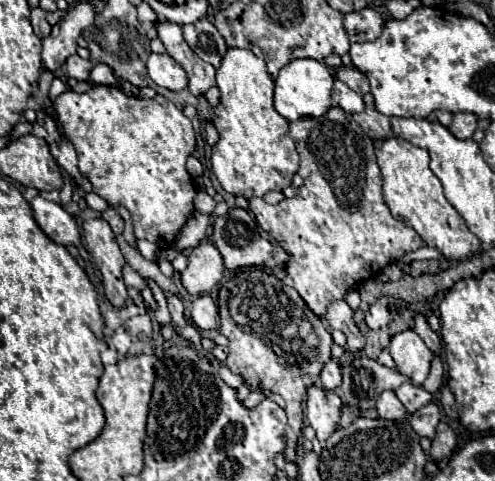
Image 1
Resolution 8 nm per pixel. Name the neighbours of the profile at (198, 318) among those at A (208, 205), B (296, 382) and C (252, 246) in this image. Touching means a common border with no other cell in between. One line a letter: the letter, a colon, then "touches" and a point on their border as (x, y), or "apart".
A: apart
B: touches (218, 311)
C: apart

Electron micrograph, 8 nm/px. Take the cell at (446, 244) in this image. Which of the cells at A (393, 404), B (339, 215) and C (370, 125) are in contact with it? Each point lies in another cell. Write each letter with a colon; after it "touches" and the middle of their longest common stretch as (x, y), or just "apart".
A: apart
B: touches (386, 203)
C: touches (385, 137)

